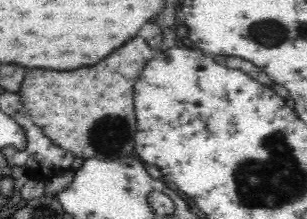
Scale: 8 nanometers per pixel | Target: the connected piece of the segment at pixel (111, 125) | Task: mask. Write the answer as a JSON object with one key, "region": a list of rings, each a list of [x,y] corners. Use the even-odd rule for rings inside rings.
{"region":[[[138,36],[94,66],[66,72],[32,68],[26,72],[20,88],[22,104],[36,126],[40,126],[54,144],[80,158],[118,160],[133,156],[136,116],[132,94],[144,64],[148,64],[152,58],[152,48]]]}

